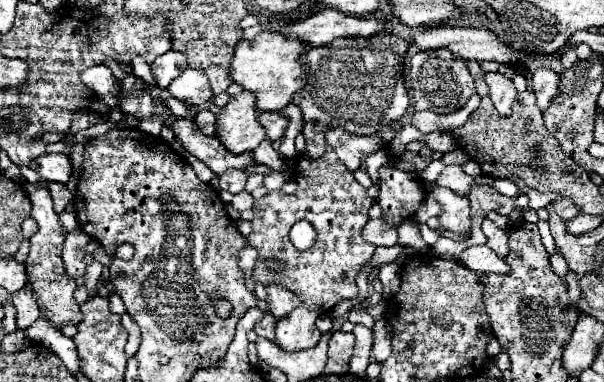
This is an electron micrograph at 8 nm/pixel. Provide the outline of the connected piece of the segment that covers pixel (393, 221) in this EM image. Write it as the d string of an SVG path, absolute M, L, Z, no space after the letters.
M380 168L380 196L382 220L398 228L406 218L412 218L424 200L420 180L402 170Z

